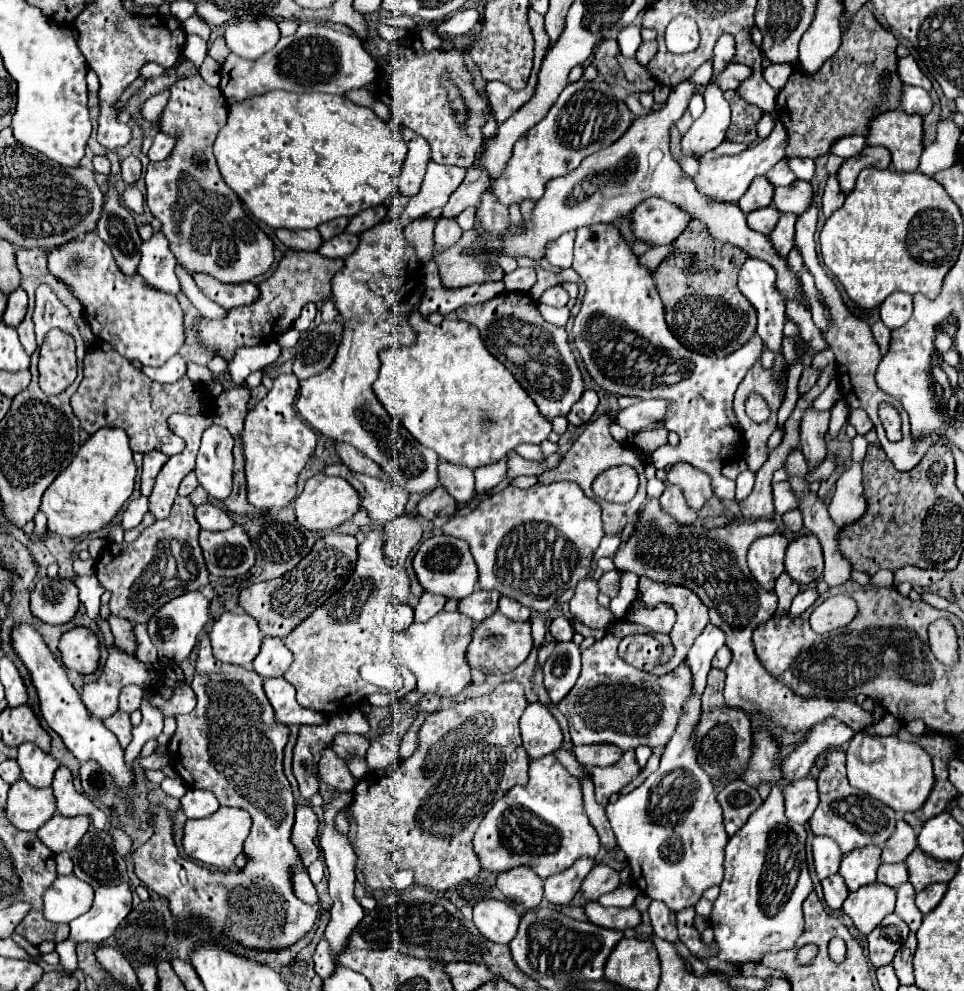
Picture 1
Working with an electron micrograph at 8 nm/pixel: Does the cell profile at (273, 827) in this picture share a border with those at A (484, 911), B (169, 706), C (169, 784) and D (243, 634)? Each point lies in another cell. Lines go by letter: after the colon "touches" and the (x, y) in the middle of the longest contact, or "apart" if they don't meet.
A: apart
B: touches (195, 699)
C: touches (182, 779)
D: touches (219, 659)

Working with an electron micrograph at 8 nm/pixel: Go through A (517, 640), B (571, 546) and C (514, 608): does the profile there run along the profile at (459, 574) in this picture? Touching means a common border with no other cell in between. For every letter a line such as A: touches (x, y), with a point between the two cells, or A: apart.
A: apart
B: touches (471, 553)
C: apart

